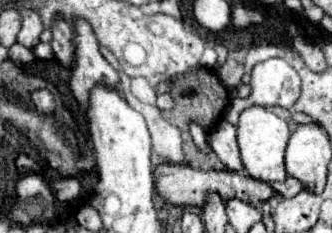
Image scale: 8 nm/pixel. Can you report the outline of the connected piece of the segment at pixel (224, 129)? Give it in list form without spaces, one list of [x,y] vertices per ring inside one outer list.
[[[221,119],[215,129],[211,129],[211,149],[221,159],[221,163],[227,169],[233,169],[241,175],[245,175],[245,169],[239,159],[239,147],[237,147],[237,127],[231,125],[227,119]]]

